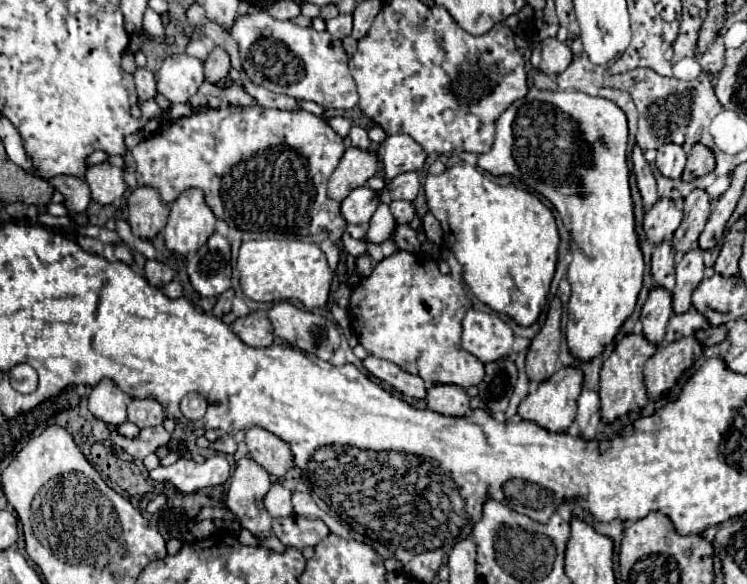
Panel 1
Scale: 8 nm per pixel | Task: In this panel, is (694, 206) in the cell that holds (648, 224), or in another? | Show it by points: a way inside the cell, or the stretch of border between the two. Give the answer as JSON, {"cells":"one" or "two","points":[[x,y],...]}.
{"cells":"two","points":[[671,242],[671,239],[674,237],[675,231],[679,228],[679,225],[683,220],[683,212],[681,210],[680,203]]}

